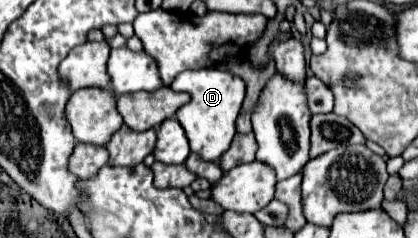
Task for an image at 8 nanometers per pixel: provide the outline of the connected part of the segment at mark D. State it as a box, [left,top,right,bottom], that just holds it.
[170,68,246,160]

